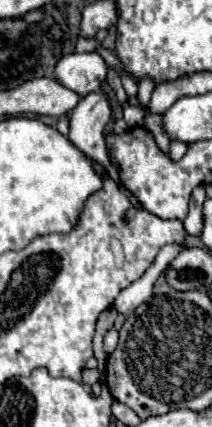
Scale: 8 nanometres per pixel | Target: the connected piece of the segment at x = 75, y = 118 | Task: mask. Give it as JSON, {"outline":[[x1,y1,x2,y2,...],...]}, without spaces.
{"outline":[[105,90,91,92,91,96,85,96,69,114,69,140,83,154,87,154,89,158,95,158,99,164,103,164,109,176,127,195,134,207,140,208,135,196,123,187,118,172,115,172,116,170,110,164,109,156,107,156,103,128,107,126,109,118,111,118,109,94]]}

